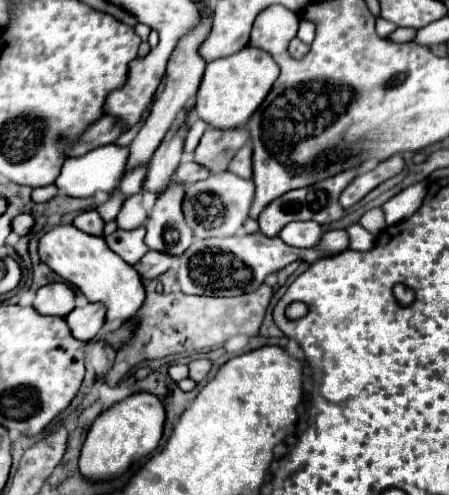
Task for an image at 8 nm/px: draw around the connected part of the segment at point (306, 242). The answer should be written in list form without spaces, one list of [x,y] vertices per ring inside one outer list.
[[[291,222],[279,232],[279,238],[295,248],[313,248],[321,240],[321,226],[317,222]]]

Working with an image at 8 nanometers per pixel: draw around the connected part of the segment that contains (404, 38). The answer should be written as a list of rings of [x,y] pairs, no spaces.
[[[397,28],[389,35],[389,39],[394,42],[403,43],[412,41],[415,37],[416,30],[413,28]]]

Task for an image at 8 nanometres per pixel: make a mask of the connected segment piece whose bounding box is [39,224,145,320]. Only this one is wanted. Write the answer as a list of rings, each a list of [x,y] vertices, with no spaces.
[[[59,224],[39,238],[39,256],[65,282],[77,286],[89,302],[103,302],[107,306],[107,320],[129,320],[141,308],[145,290],[141,276],[125,260],[117,258],[101,236],[91,236],[73,224]]]

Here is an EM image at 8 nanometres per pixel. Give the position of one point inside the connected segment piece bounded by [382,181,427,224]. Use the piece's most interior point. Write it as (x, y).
(401, 206)

